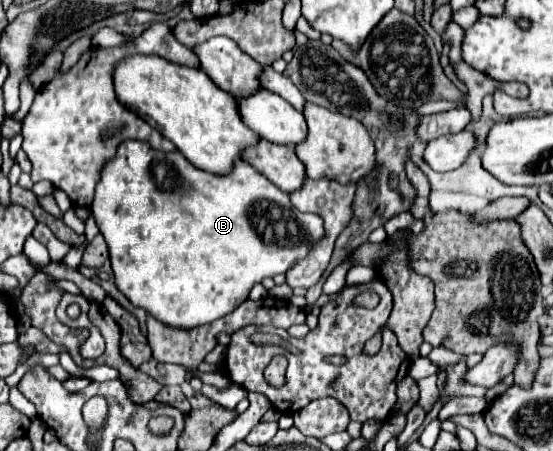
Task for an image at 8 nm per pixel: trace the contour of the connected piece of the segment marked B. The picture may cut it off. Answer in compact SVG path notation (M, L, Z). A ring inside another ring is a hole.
M126 140L126 142L118 144L116 156L110 162L106 162L104 170L100 172L100 180L98 180L98 186L94 190L94 202L92 202L90 210L94 214L94 220L100 228L106 244L108 244L112 270L116 274L116 286L130 298L130 302L134 306L144 308L160 322L174 326L174 328L196 328L202 324L210 324L214 320L222 318L224 314L232 312L238 304L242 304L248 298L250 288L256 282L262 282L266 276L276 276L276 274L286 272L296 260L300 260L308 254L310 244L314 244L316 240L320 240L324 236L324 226L322 226L320 216L298 212L290 204L290 196L286 192L278 190L270 180L266 180L258 170L254 170L246 160L238 158L234 162L234 168L230 174L218 176L218 174L204 172L204 170L192 166L180 152L158 152L150 144L138 142L138 140Z

